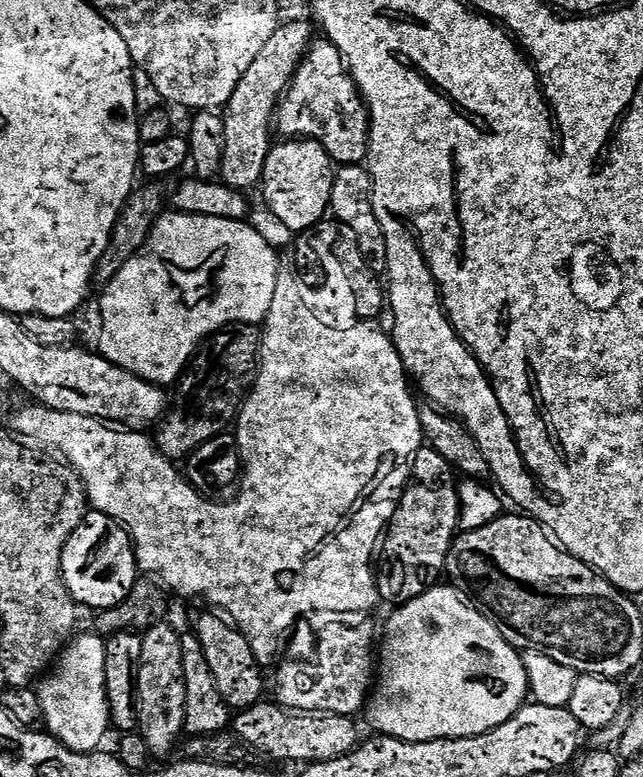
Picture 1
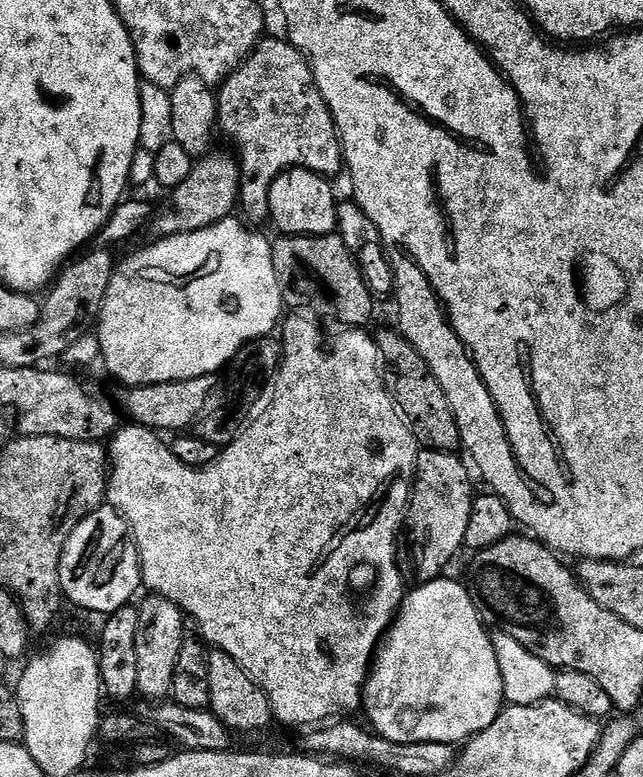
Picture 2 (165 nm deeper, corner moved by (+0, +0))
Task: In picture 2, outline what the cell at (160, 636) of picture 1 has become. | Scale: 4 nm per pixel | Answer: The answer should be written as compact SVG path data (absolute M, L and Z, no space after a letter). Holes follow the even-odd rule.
M155 594L145 595L145 600L138 604L140 613L138 614L138 693L145 696L148 702L160 702L171 697L174 686L174 666L178 666L178 650L182 650L186 639L184 624L186 617L180 611L180 607L174 602Z

